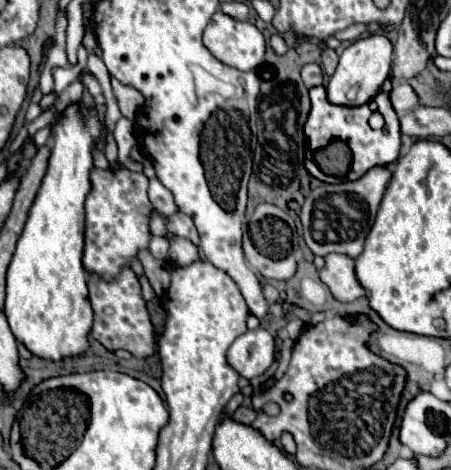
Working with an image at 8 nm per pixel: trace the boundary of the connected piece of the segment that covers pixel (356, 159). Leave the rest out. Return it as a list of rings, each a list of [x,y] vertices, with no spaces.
[[[385,84],[383,92],[379,92],[374,100],[378,105],[378,112],[385,118],[385,126],[381,130],[373,130],[369,126],[369,116],[373,114],[369,110],[367,104],[359,106],[359,108],[339,108],[333,104],[327,104],[327,92],[323,86],[315,86],[309,90],[311,94],[311,114],[309,120],[305,124],[305,136],[309,140],[309,148],[315,152],[319,148],[325,148],[329,144],[329,140],[343,140],[349,144],[352,152],[351,170],[343,179],[354,181],[365,172],[369,172],[375,166],[389,166],[399,158],[401,152],[401,128],[399,128],[399,120],[397,114],[391,106],[389,100],[389,92],[391,86]]]

